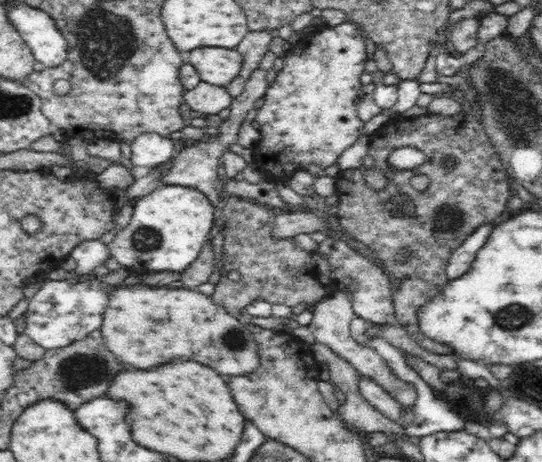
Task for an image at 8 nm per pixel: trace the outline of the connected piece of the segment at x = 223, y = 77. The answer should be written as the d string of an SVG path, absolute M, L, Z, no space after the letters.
M200 47L190 53L183 53L185 64L192 64L200 79L215 86L224 86L239 75L243 57L236 49Z

